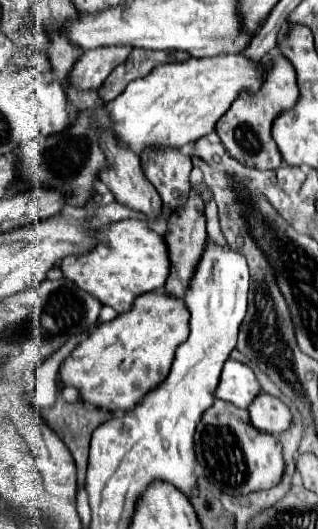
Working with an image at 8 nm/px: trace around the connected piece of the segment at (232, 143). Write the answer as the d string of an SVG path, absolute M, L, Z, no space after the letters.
M265 57L263 65L265 73L259 91L243 91L239 99L231 103L227 113L217 121L215 131L221 137L221 143L225 145L227 153L239 163L257 169L277 169L283 159L275 141L271 139L271 123L281 111L291 109L295 105L299 97L299 87L295 79L295 69L285 57Z

